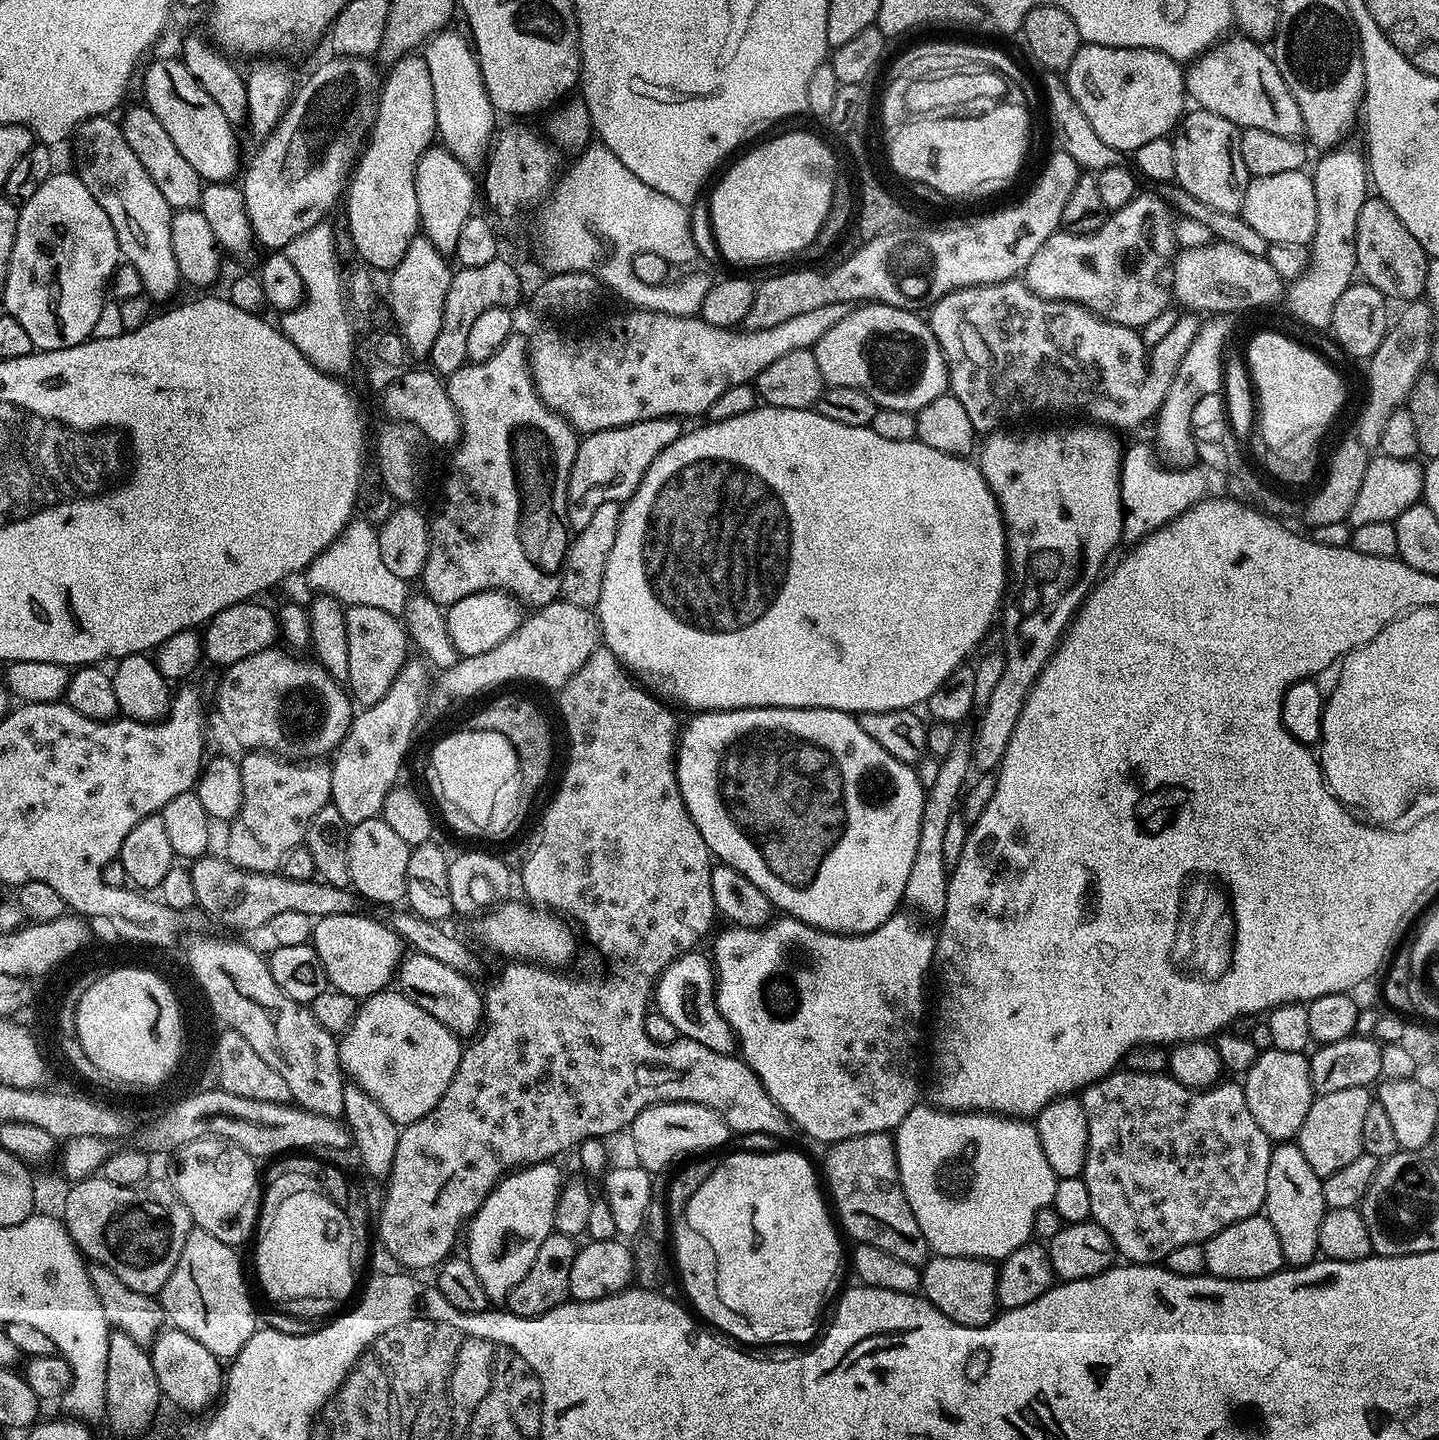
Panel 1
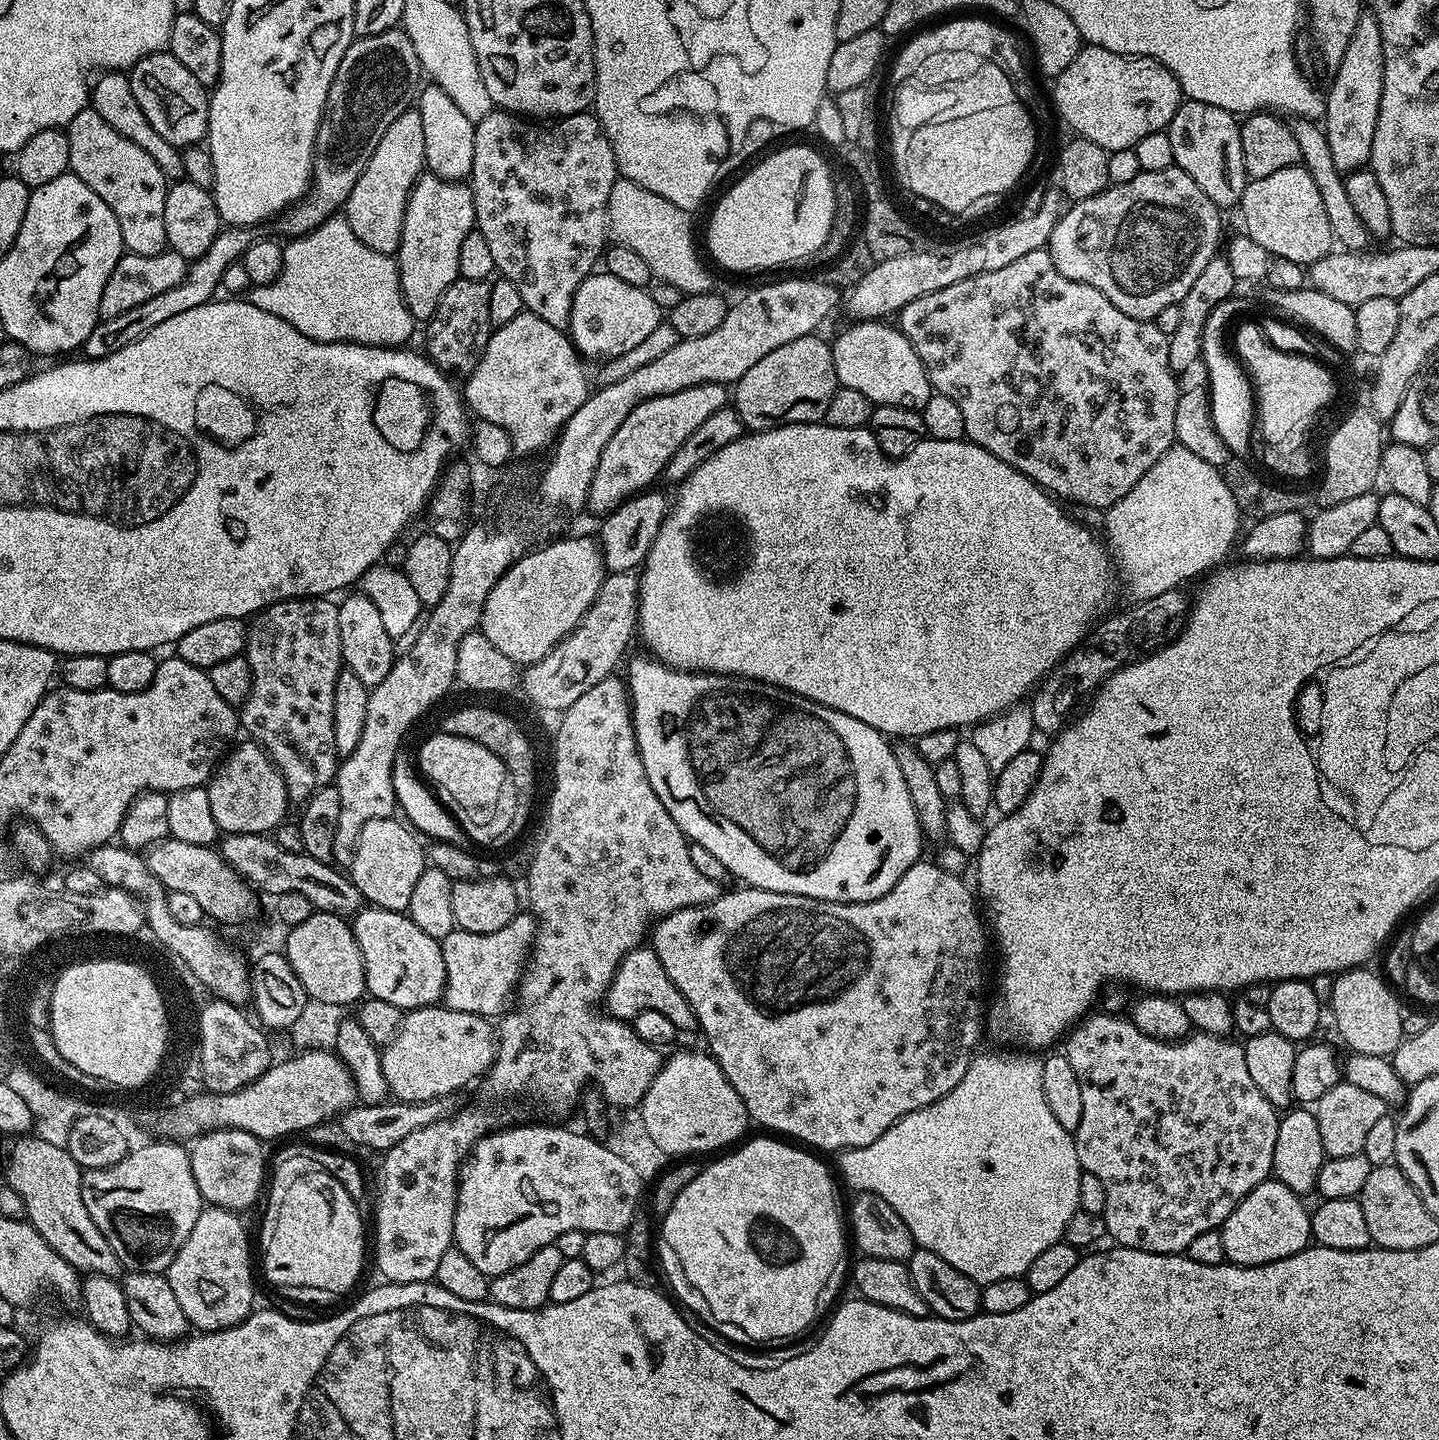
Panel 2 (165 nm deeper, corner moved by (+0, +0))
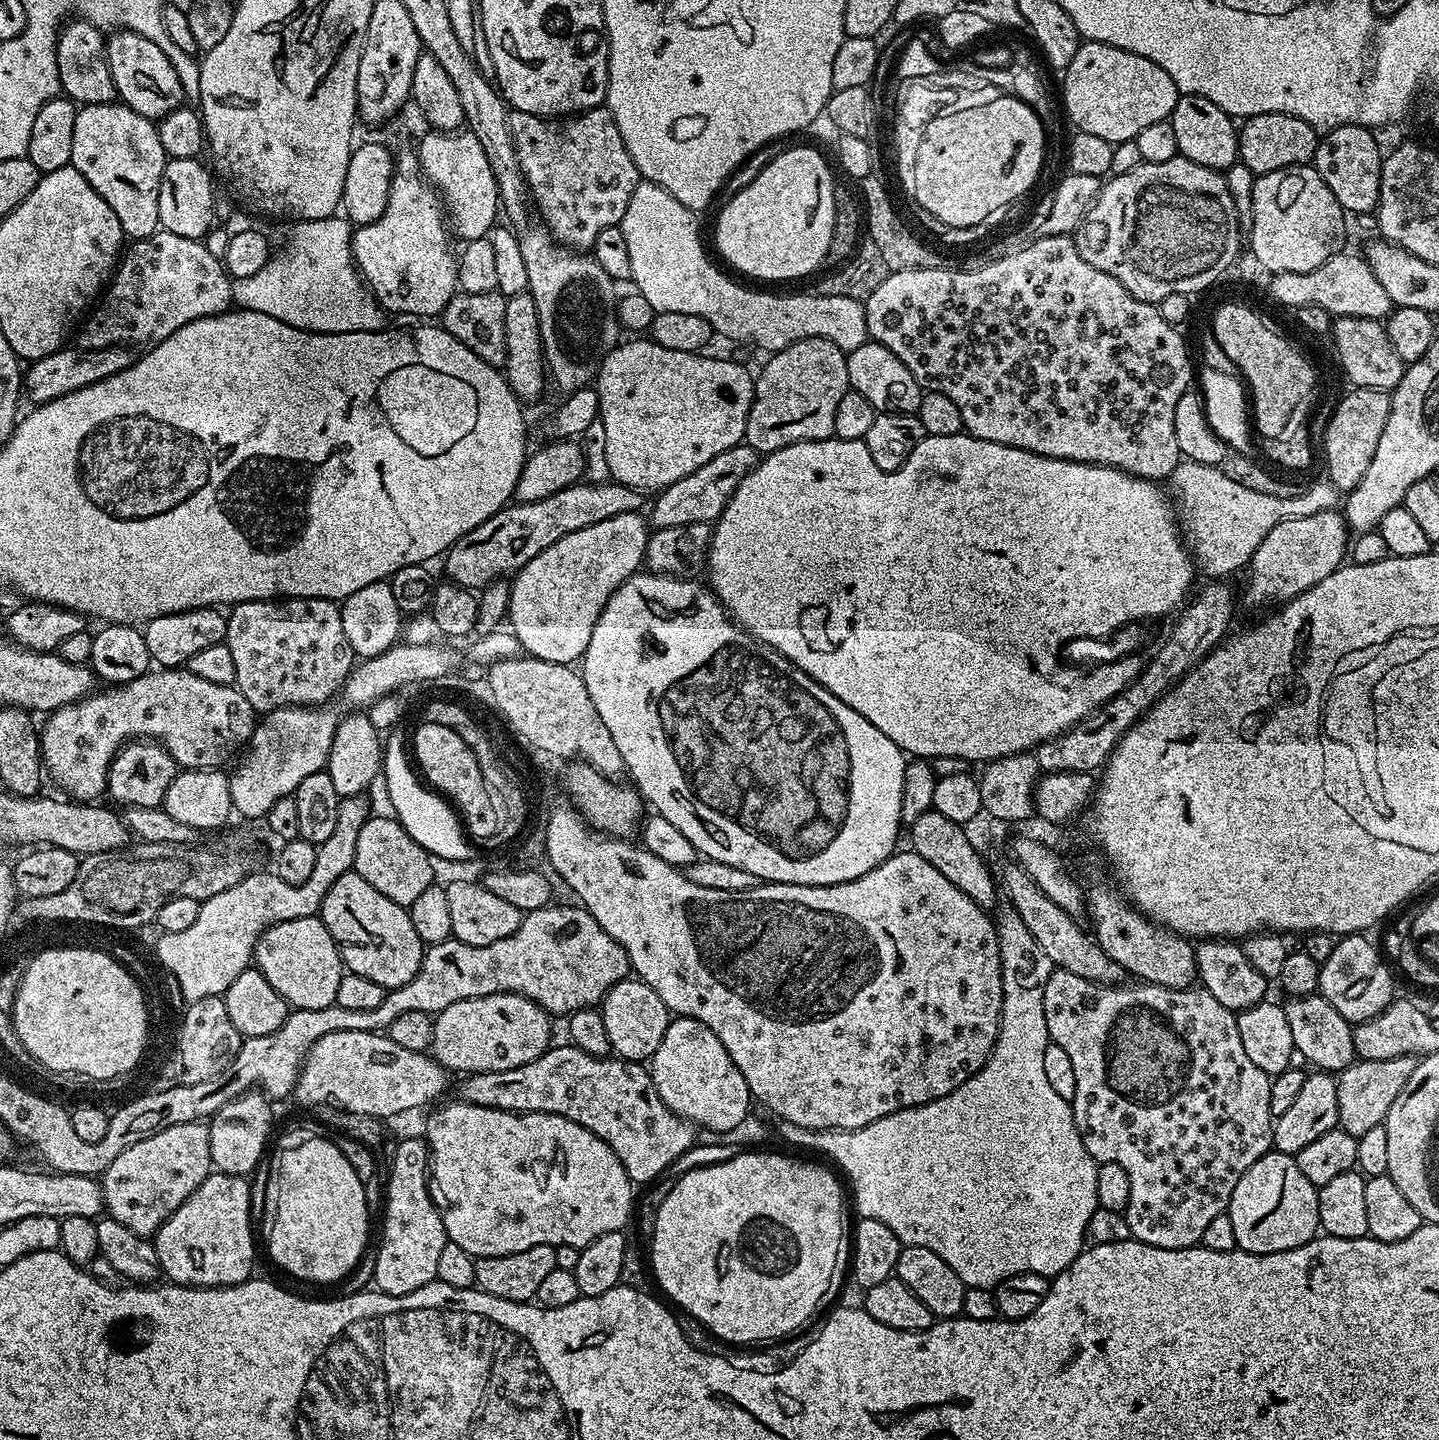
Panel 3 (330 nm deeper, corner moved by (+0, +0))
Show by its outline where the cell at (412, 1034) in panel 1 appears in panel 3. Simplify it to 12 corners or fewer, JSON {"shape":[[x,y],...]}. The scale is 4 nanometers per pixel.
{"shape":[[516,992],[435,1013],[430,1055],[452,1074],[514,1070],[553,1043]]}

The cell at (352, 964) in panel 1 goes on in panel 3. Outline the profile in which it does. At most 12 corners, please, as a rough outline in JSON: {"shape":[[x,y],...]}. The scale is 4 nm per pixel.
{"shape":[[319,915],[263,932],[255,967],[293,1009],[336,1003],[346,975]]}

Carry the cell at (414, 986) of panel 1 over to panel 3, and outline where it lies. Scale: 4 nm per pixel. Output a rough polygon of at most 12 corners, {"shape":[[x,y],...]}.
{"shape":[[355,870],[318,915],[348,972],[386,990],[418,974],[426,946],[407,907]]}

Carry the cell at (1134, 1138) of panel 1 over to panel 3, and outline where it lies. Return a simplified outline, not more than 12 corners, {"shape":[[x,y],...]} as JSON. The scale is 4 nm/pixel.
{"shape":[[1052,971],[1048,1038],[1131,1239],[1194,1248],[1273,1151],[1203,986]]}

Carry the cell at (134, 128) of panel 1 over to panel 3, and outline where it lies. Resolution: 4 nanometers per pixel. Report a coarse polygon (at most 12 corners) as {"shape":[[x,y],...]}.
{"shape":[[72,18],[56,38],[60,91],[77,105],[117,99],[106,36]]}

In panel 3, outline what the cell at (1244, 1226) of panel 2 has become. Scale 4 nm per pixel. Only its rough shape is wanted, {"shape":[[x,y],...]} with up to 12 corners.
{"shape":[[1295,1156],[1258,1158],[1226,1214],[1259,1256],[1321,1231],[1317,1188]]}

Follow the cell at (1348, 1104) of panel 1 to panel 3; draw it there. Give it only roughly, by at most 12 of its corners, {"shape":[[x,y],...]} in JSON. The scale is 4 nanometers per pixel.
{"shape":[[1415,1056],[1357,1059],[1336,1076],[1338,1127],[1383,1124]]}

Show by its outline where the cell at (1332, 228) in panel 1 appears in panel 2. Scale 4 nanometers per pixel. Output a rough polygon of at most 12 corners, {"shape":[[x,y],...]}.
{"shape":[[1362,14],[1327,85],[1322,127],[1334,166],[1371,161],[1384,39]]}

